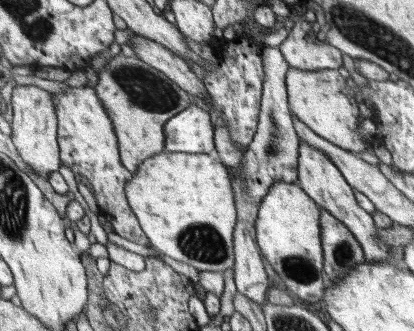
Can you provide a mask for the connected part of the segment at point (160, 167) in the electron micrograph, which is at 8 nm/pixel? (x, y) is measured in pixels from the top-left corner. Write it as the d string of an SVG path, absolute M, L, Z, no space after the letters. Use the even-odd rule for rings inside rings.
M165 150L147 159L126 186L126 197L140 220L142 229L157 252L175 260L193 265L200 271L223 272L236 265L234 232L236 232L238 209L230 173L216 154L180 153Z

